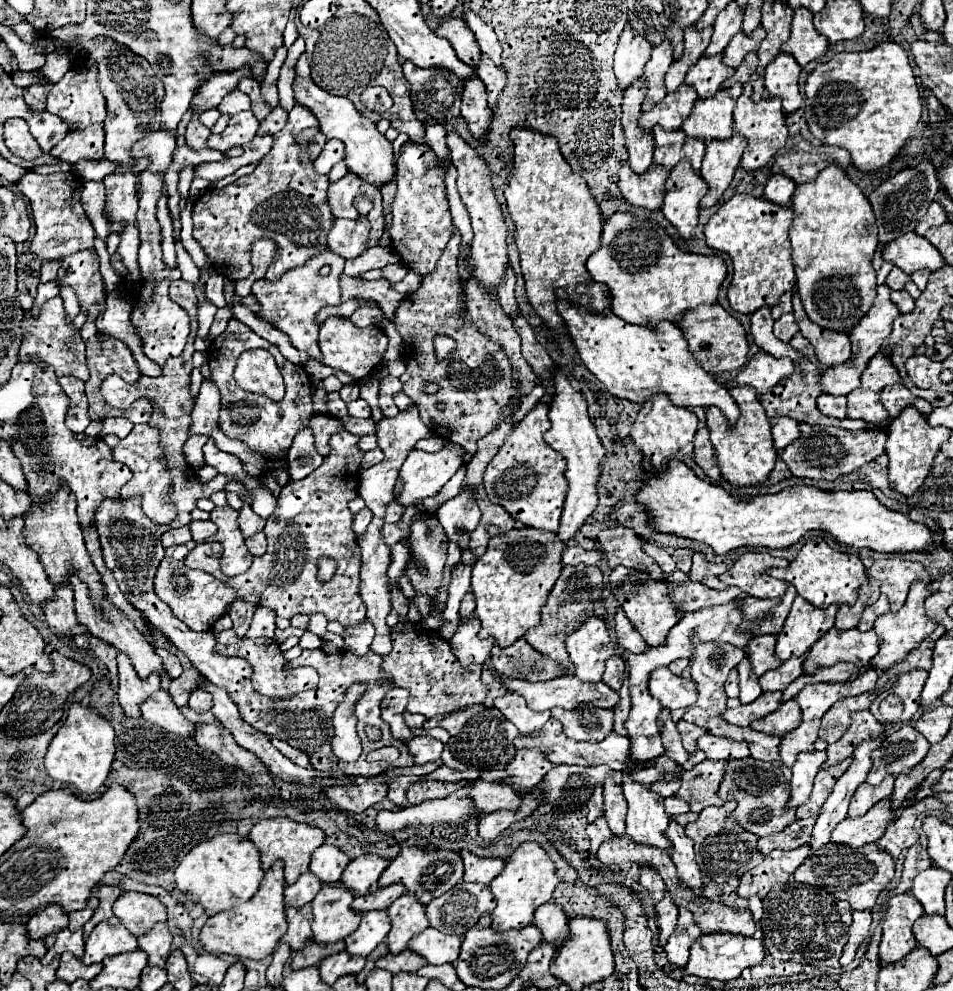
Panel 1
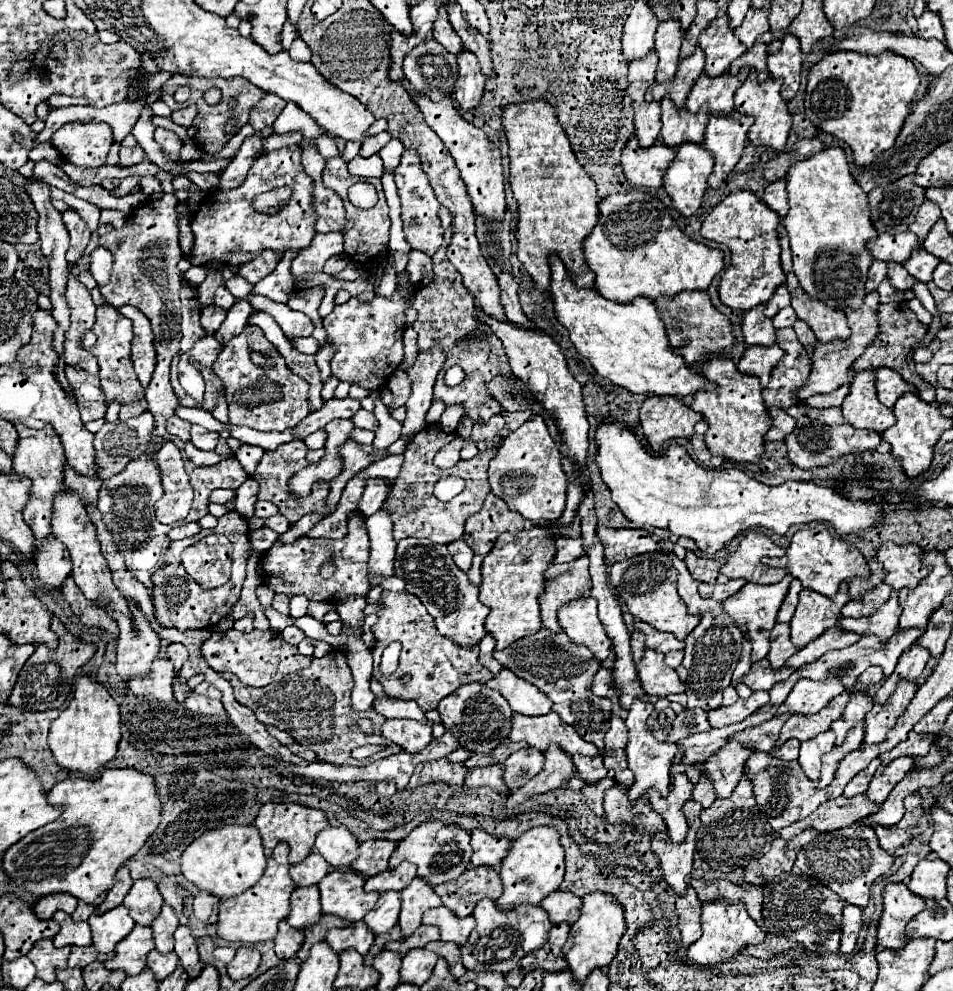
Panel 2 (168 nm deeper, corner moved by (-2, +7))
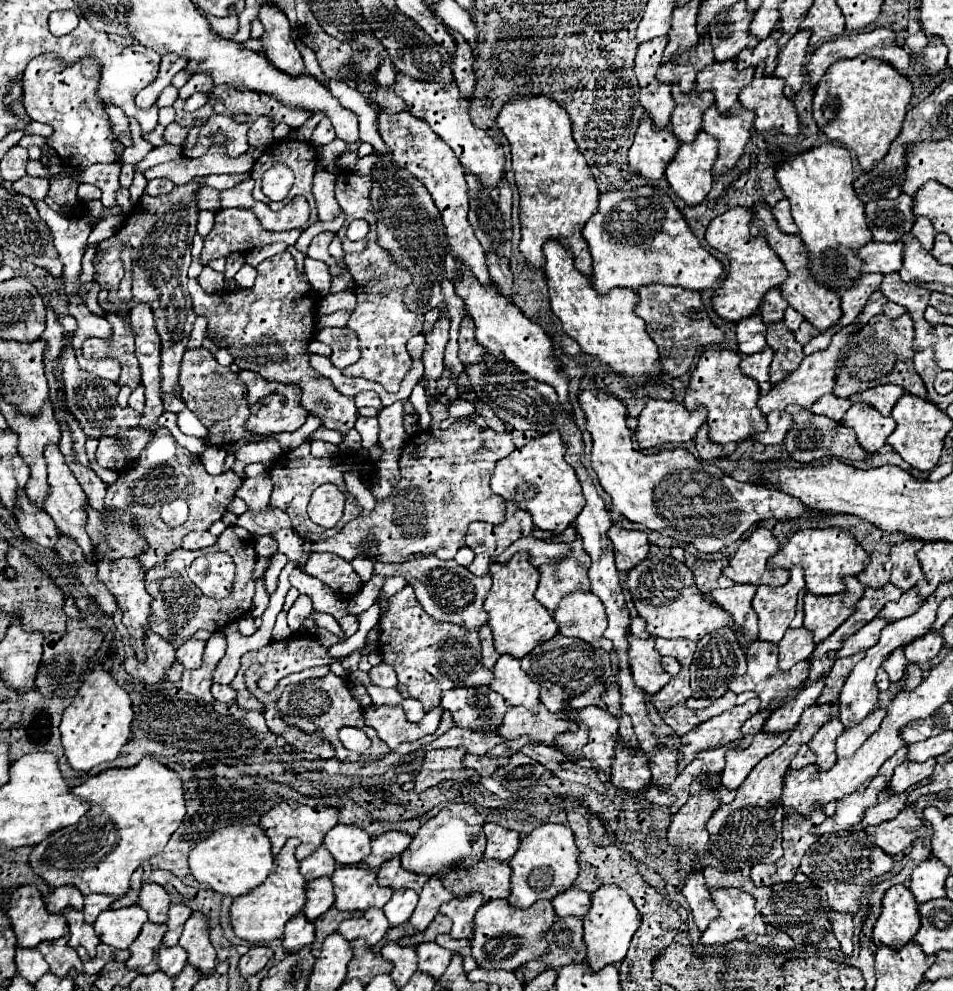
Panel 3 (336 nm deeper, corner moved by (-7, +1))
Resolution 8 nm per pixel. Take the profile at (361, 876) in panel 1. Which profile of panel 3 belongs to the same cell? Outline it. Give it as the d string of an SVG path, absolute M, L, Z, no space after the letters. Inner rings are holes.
M400 831L382 833L372 841L372 851L362 861L362 865L368 869L378 869L384 861L392 859L394 855L400 855L410 845L410 841L412 841L412 835L408 833L400 833Z

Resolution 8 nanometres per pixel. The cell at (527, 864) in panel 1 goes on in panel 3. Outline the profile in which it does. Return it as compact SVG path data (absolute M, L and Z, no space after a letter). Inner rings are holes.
M544 823L526 835L520 841L516 855L510 859L512 867L512 891L510 891L510 905L528 909L538 899L554 899L558 893L572 887L574 879L578 877L578 847L574 843L574 833L568 825L554 825Z

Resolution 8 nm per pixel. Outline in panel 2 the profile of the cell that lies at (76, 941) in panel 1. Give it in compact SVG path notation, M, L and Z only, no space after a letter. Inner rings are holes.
M57 911L53 915L53 921L61 927L59 933L53 939L55 947L65 947L65 945L79 945L79 947L87 947L91 945L91 931L89 931L89 923L87 921L79 921L75 923L67 913Z

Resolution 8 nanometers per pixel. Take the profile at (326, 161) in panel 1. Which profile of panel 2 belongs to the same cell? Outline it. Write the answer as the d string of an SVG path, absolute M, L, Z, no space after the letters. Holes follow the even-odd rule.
M329 133L321 135L321 137L315 141L315 145L317 145L319 153L321 153L325 159L329 159L329 157L337 157L337 155L339 155L339 149L337 149L337 143L335 143L335 137L331 137Z

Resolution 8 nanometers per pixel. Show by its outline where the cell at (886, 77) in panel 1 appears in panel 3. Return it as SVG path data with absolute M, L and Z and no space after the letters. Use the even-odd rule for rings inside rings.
M870 57L840 59L828 67L820 85L814 91L814 119L828 139L838 141L846 149L852 149L856 153L860 167L868 171L872 169L874 161L884 159L890 143L900 133L910 99L912 99L912 83L900 73L896 73L896 69L892 69L890 65L884 65L882 61L872 61Z

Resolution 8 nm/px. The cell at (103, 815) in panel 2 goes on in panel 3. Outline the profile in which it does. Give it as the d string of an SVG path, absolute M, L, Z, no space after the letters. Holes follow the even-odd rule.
M152 757L132 767L106 769L72 789L90 803L82 821L64 827L38 843L32 851L32 869L52 887L72 885L82 895L106 893L122 897L130 875L146 859L160 853L186 815L182 779L176 771Z

